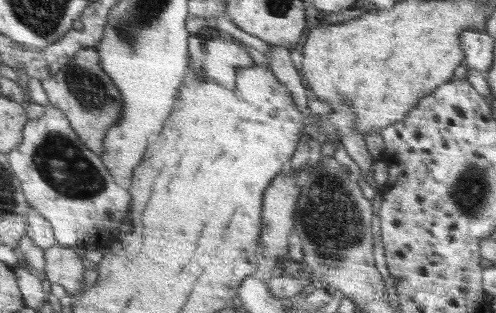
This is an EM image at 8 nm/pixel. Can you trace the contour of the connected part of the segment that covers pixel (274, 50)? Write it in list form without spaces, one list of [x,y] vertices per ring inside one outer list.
[[[270,46],[272,62],[268,66],[274,71],[276,79],[283,83],[288,88],[288,91],[291,92],[291,97],[295,99],[296,106],[301,111],[306,111],[308,109],[308,100],[305,88],[301,84],[301,77],[294,66],[294,62],[292,62],[290,52],[280,46]]]

